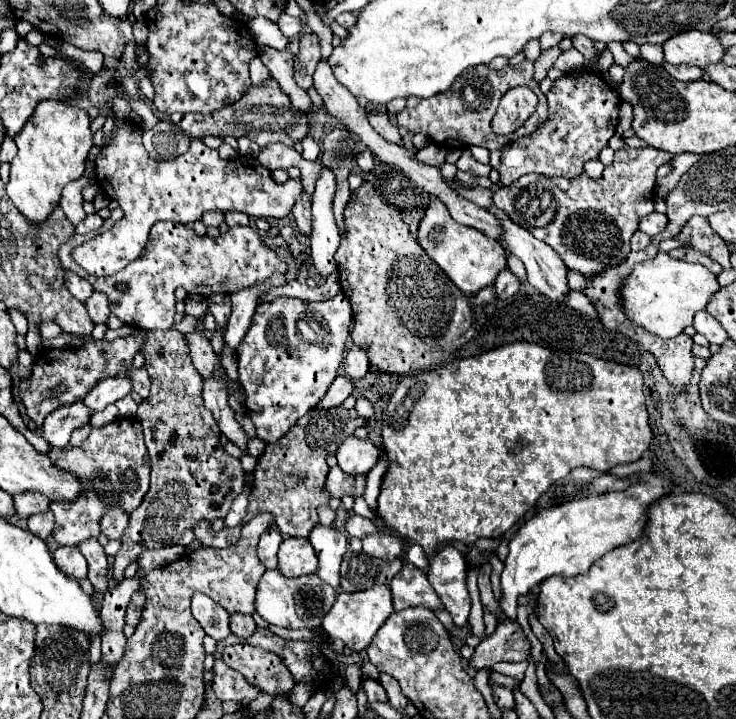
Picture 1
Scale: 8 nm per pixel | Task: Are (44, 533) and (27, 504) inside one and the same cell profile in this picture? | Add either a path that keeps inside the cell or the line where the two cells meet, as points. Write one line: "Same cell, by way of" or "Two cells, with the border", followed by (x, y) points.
Two cells, with the border (27, 520), (30, 517), (32, 517), (32, 515), (39, 515), (40, 513), (45, 513), (49, 510)

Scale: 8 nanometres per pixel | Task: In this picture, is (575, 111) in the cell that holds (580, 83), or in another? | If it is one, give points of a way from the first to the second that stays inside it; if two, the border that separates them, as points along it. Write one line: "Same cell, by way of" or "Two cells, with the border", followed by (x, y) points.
Same cell, by way of (579, 97)

